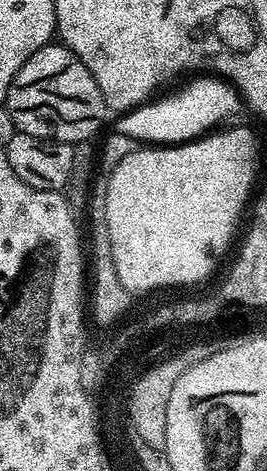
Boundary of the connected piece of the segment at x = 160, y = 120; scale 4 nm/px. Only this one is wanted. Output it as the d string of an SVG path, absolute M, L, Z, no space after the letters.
M199 74L188 80L191 81L181 85L176 92L152 98L146 104L122 113L113 125L114 131L125 134L125 138L138 140L143 146L174 146L198 140L234 121L231 119L241 109L241 97L226 80L214 74Z

